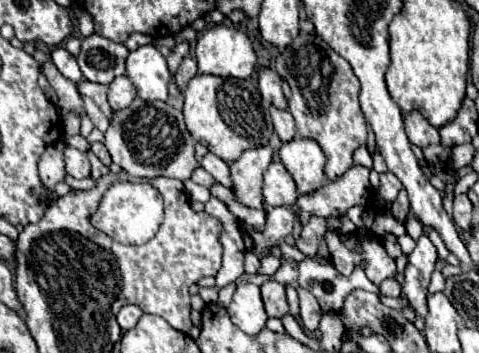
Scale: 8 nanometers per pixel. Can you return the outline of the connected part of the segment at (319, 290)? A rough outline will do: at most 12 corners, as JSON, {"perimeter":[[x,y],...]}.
{"perimeter":[[314,258],[298,264],[300,286],[322,312],[340,312],[344,298],[368,290],[396,310],[408,300],[382,296],[362,268],[342,276]]}

